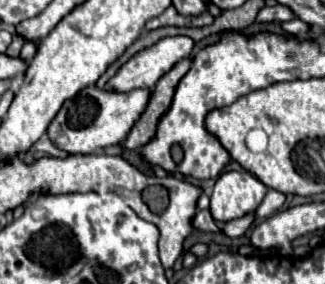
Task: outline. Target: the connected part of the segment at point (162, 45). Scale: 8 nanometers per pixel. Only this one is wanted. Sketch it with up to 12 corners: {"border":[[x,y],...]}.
{"border":[[168,36],[136,52],[106,90],[152,88],[190,56],[194,40]]}

